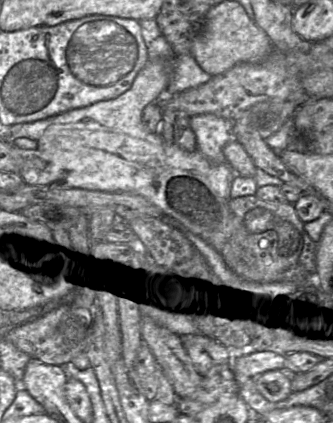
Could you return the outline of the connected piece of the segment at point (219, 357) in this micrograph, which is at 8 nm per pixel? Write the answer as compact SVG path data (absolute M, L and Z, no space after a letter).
M182 335L181 338L191 363L201 376L216 365L228 364L230 350L215 339L206 335Z

